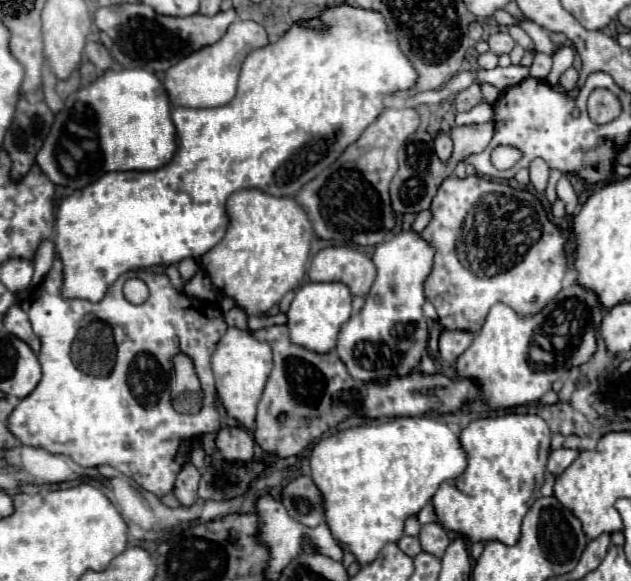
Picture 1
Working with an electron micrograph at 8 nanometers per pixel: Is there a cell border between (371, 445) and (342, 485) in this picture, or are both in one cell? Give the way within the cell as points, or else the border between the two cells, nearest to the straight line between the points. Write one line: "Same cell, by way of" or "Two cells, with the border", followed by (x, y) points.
Same cell, by way of (358, 475)

